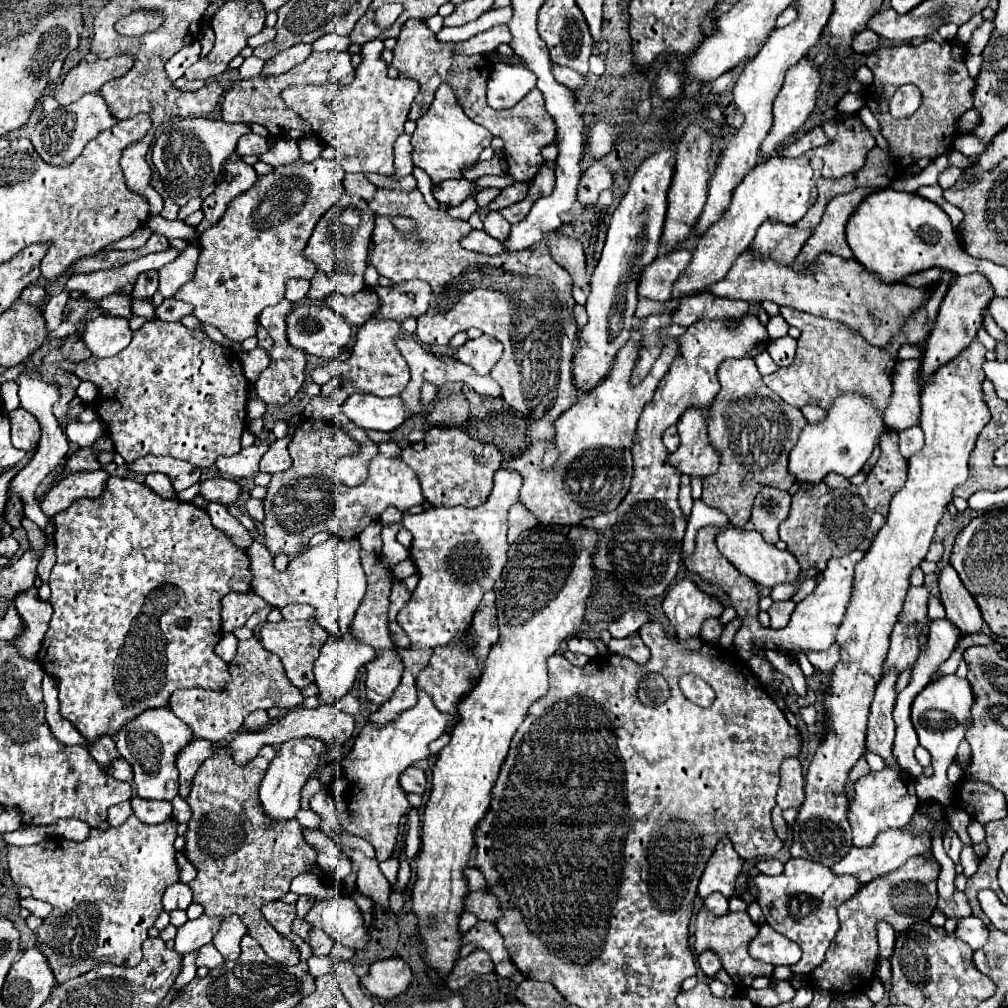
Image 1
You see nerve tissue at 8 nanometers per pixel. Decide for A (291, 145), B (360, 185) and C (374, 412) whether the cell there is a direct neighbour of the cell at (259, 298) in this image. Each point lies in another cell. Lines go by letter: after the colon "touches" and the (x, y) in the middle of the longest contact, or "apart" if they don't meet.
A: touches (288, 164)
B: touches (343, 182)
C: apart

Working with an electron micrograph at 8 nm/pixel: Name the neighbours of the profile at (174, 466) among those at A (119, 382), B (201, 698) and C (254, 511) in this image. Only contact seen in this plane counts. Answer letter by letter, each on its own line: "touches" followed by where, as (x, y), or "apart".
A: touches (170, 456)
B: apart
C: apart

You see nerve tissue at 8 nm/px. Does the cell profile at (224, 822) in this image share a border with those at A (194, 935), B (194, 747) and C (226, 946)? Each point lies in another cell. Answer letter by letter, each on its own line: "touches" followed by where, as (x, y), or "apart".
A: touches (213, 916)
B: touches (197, 770)
C: touches (240, 918)

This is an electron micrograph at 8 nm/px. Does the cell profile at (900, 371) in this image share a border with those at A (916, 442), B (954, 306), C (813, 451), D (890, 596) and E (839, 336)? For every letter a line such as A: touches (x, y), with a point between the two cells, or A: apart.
A: touches (908, 428)
B: touches (921, 369)
C: touches (884, 420)
D: touches (919, 403)
E: touches (891, 386)

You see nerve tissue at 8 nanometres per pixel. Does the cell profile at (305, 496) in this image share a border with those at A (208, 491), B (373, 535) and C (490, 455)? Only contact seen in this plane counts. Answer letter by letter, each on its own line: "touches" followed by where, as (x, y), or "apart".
A: apart
B: touches (367, 526)
C: touches (416, 476)

